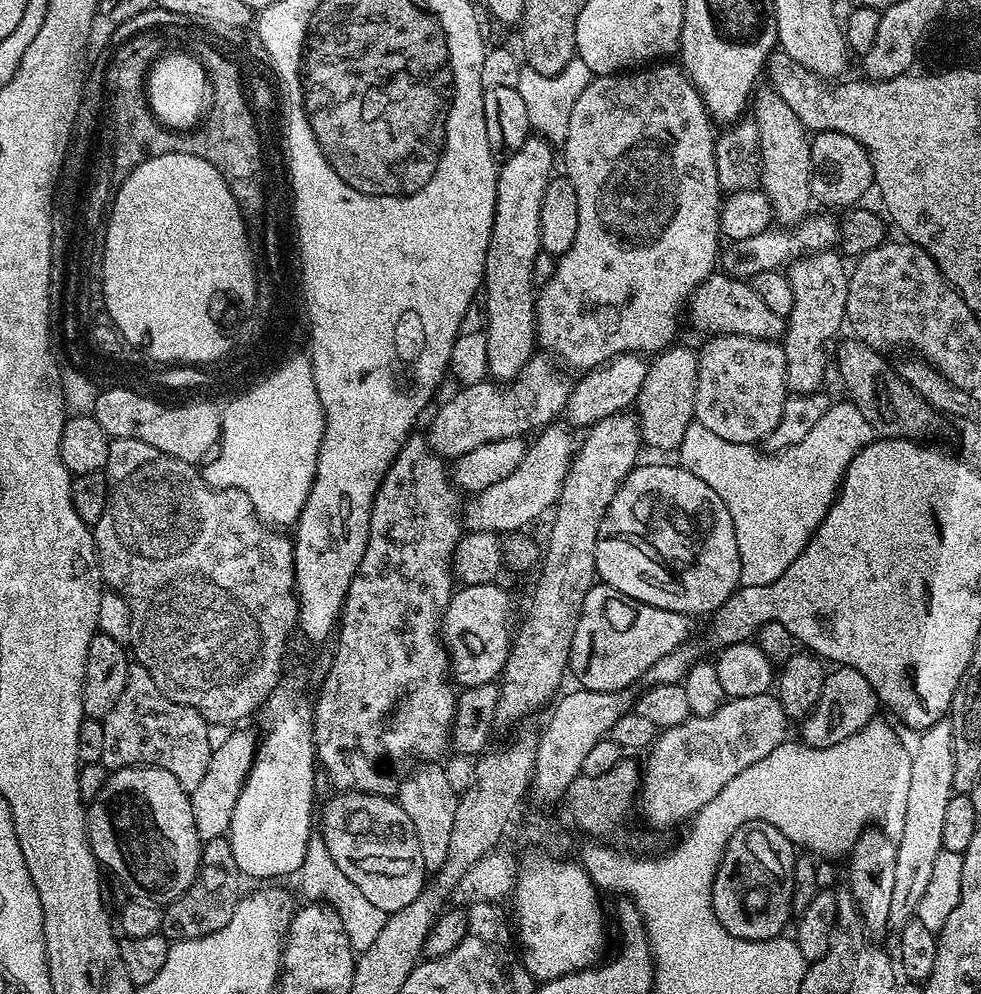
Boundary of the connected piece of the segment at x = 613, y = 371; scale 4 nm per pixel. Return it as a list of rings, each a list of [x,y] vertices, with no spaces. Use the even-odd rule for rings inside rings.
[[[627,352],[609,360],[600,368],[589,368],[579,381],[573,383],[572,392],[562,413],[563,419],[573,429],[587,430],[593,424],[602,422],[602,418],[610,418],[619,412],[627,412],[635,405],[638,394],[642,390],[642,382],[646,382],[649,361],[643,355]]]

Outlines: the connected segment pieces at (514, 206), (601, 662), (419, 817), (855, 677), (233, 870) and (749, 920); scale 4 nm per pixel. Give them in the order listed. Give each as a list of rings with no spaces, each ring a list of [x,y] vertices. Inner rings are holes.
[[[539,134],[529,135],[528,140],[518,151],[507,153],[508,160],[499,165],[496,174],[496,209],[494,222],[490,230],[490,242],[486,250],[484,263],[484,282],[482,285],[482,307],[486,317],[486,358],[488,359],[488,376],[496,382],[516,380],[533,356],[538,352],[536,339],[536,297],[537,289],[532,283],[534,274],[534,258],[542,250],[540,247],[540,227],[538,214],[542,210],[542,194],[546,194],[548,181],[554,175],[552,169],[553,145]]]
[[[597,582],[582,602],[578,630],[570,646],[568,666],[576,675],[576,684],[595,692],[613,692],[641,681],[646,670],[680,645],[689,643],[692,624],[687,615],[674,610],[650,606],[614,590],[609,584]]]
[[[428,762],[413,776],[404,776],[398,789],[398,803],[410,822],[414,822],[414,834],[418,834],[418,846],[422,850],[422,862],[429,873],[439,870],[446,862],[450,850],[450,834],[454,831],[454,813],[458,810],[460,792],[437,763]]]
[[[836,666],[825,675],[824,685],[822,686],[822,694],[818,694],[818,702],[810,710],[810,714],[805,716],[799,725],[800,736],[803,747],[805,748],[829,748],[838,742],[842,742],[846,738],[850,738],[854,734],[858,734],[858,730],[862,730],[862,726],[869,724],[877,715],[878,701],[876,692],[870,686],[870,682],[866,682],[866,678],[862,674],[858,674],[858,670],[853,668],[845,668]]]
[[[227,835],[203,841],[200,849],[200,868],[196,872],[194,882],[178,898],[163,905],[162,926],[160,932],[169,942],[177,940],[193,940],[206,938],[206,934],[214,934],[214,930],[222,930],[226,922],[234,914],[238,906],[242,889],[240,889],[242,873],[234,862],[234,850],[230,846]]]
[[[761,820],[746,822],[728,840],[712,887],[712,909],[731,936],[769,940],[781,935],[792,910],[792,879],[798,852],[777,828]]]

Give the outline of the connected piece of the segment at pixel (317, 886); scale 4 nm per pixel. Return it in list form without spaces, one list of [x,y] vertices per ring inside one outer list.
[[[314,832],[307,842],[306,856],[303,858],[302,866],[296,873],[300,879],[300,888],[305,895],[304,898],[310,902],[323,902],[331,905],[342,920],[342,926],[346,929],[347,937],[353,951],[362,953],[370,948],[371,943],[378,938],[379,931],[385,926],[388,914],[378,909],[374,902],[369,902],[363,897],[362,890],[355,886],[346,874],[339,870],[334,860],[326,849],[324,837]]]

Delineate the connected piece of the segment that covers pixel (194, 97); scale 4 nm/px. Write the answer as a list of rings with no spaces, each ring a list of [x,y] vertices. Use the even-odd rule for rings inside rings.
[[[169,51],[152,64],[147,75],[145,92],[153,115],[164,127],[186,132],[193,129],[203,117],[208,102],[208,85],[206,71],[199,58],[182,51]]]

